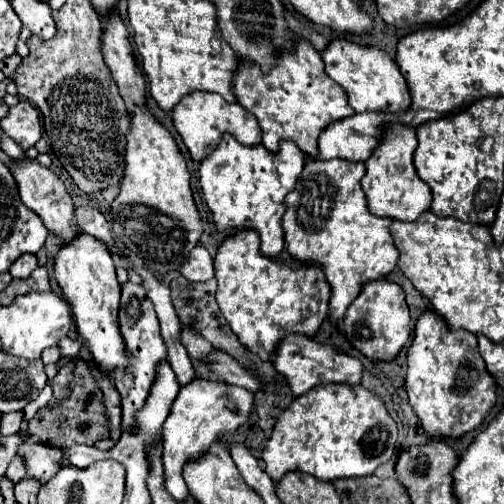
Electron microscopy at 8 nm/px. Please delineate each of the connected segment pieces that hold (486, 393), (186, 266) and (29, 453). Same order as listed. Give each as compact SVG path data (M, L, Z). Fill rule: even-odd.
M425 311L415 323L415 339L407 351L405 389L419 425L441 437L461 437L477 429L495 403L495 377L487 371L477 337L465 329L449 329L447 321Z
M197 245L189 257L185 259L185 263L181 265L181 275L191 279L191 281L207 281L213 279L215 267L213 267L213 257L209 255L209 251L203 245Z
M23 443L19 447L19 455L25 457L27 463L27 475L39 479L41 483L47 483L55 473L61 469L61 457L63 451L55 449L45 443Z

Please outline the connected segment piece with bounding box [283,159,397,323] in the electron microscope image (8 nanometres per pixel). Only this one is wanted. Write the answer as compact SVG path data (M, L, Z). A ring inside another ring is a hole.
M345 159L307 161L295 189L285 197L283 231L287 251L303 261L323 267L333 289L329 317L341 321L349 303L359 295L361 285L369 279L385 277L397 265L397 247L389 233L391 219L377 217L369 211L367 197L361 189L365 163Z

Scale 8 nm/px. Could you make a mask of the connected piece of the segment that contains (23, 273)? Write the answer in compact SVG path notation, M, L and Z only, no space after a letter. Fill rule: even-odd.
M27 253L27 255L19 257L19 261L15 261L15 265L11 265L9 273L13 279L27 279L35 269L37 269L37 257Z

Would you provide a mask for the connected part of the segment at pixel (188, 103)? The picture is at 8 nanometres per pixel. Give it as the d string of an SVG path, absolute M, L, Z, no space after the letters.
M193 91L193 93L183 95L179 105L175 105L175 109L173 109L173 123L175 123L175 129L179 131L179 135L183 137L191 157L197 161L201 161L207 153L211 153L211 149L215 149L215 145L219 143L219 137L223 133L231 133L243 145L261 143L261 129L257 125L255 115L249 113L247 109L243 109L237 101L227 103L217 93Z

